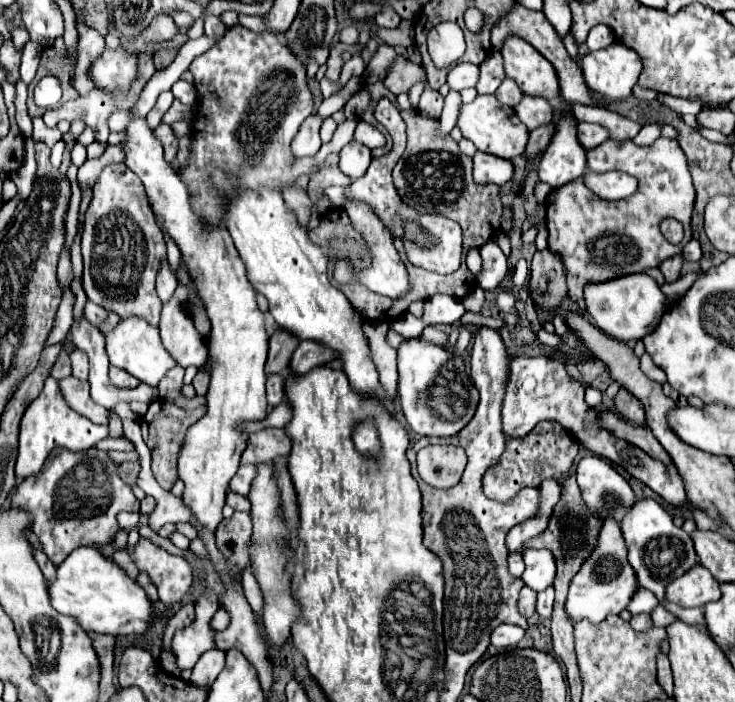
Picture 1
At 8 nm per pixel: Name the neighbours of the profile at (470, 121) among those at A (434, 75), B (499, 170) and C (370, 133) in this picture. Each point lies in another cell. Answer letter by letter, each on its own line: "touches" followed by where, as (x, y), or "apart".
A: apart
B: touches (494, 155)
C: apart

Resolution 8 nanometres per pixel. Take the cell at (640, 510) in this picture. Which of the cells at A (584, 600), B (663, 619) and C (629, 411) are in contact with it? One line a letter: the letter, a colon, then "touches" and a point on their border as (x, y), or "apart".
A: touches (626, 554)
B: touches (668, 611)
C: apart

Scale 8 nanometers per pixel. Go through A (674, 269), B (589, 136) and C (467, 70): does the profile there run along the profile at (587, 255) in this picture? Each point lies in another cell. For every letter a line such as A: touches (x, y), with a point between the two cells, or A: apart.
A: touches (669, 257)
B: touches (598, 145)
C: apart

